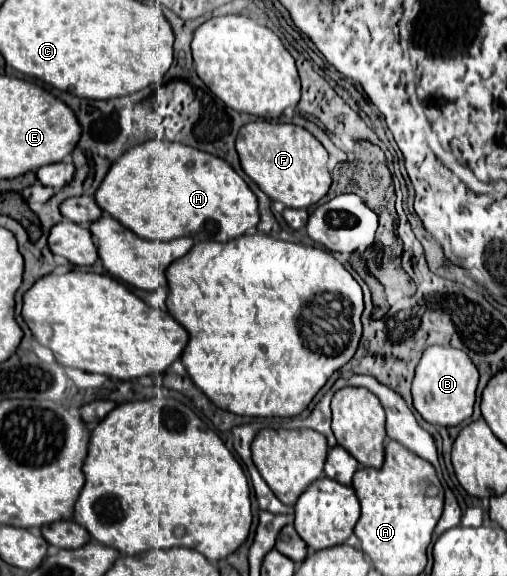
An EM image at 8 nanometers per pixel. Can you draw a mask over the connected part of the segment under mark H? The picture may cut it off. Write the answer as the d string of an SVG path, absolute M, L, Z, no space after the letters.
M150 140L130 148L122 154L104 176L96 190L98 206L146 240L174 240L180 236L194 236L194 242L214 240L226 242L246 234L258 224L258 202L248 184L222 158L196 150L180 142Z

